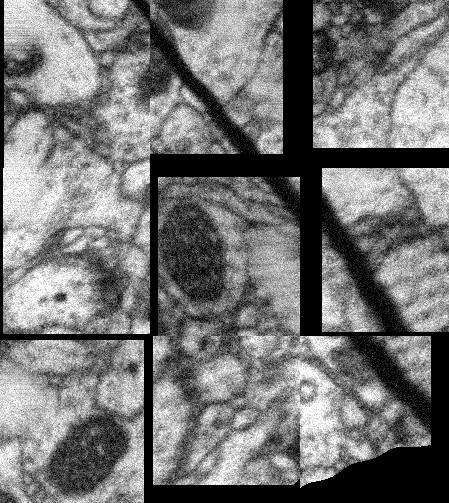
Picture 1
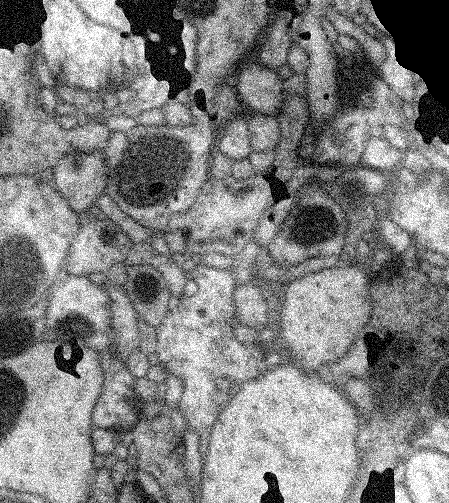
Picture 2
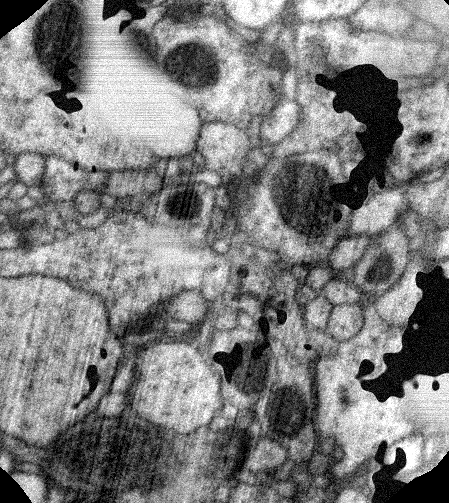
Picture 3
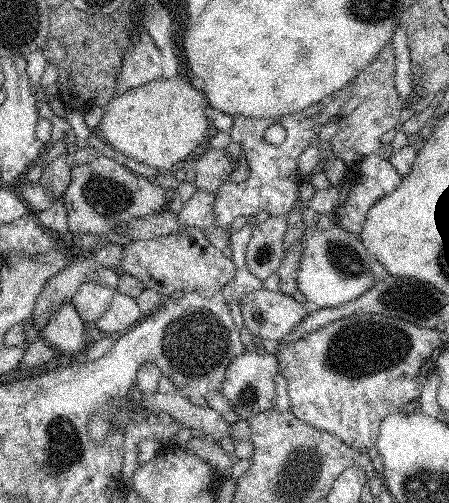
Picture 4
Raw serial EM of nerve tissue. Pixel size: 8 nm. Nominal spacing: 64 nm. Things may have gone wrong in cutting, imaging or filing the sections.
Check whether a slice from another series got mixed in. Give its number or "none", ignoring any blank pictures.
none

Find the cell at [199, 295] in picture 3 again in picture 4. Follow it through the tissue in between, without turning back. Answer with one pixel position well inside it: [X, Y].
[212, 172]

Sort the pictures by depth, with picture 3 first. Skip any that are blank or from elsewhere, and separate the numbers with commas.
3, 1, 2, 4

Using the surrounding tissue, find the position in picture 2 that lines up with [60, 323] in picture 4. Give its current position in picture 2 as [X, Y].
[275, 97]

